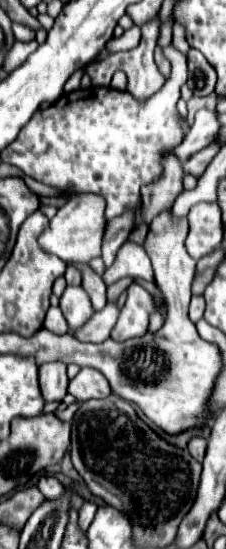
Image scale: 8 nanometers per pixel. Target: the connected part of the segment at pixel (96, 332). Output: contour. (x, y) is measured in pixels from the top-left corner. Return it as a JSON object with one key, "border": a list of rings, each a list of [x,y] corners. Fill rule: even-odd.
{"border":[[[111,300],[103,310],[99,310],[85,326],[81,326],[75,336],[81,342],[105,342],[111,336],[113,326],[117,324],[119,306],[117,300]]]}

